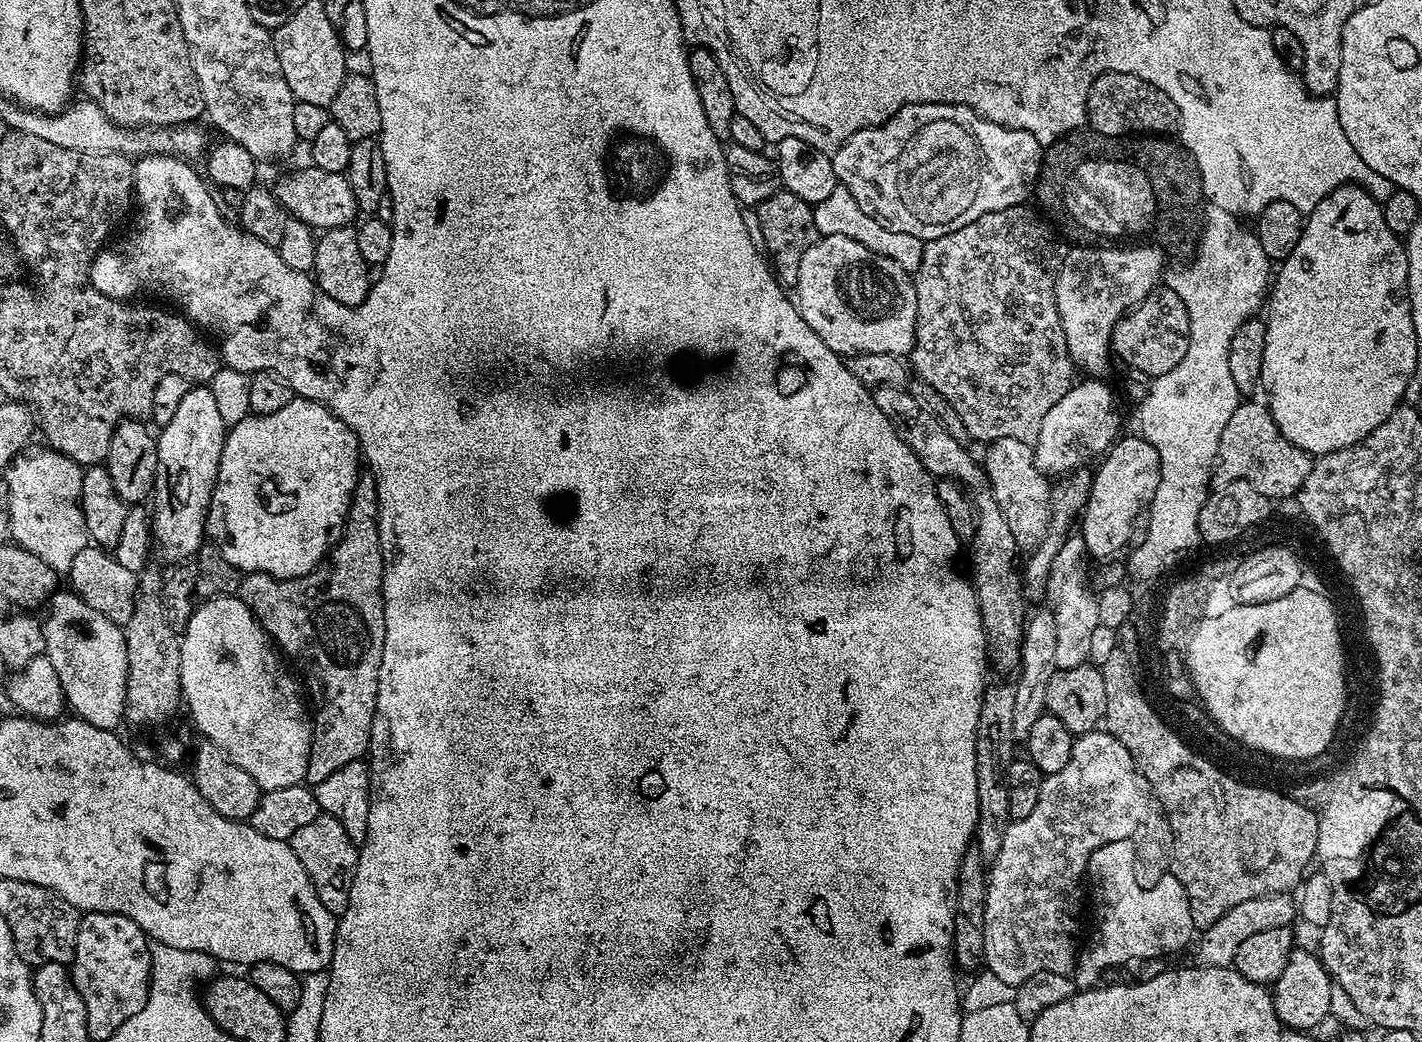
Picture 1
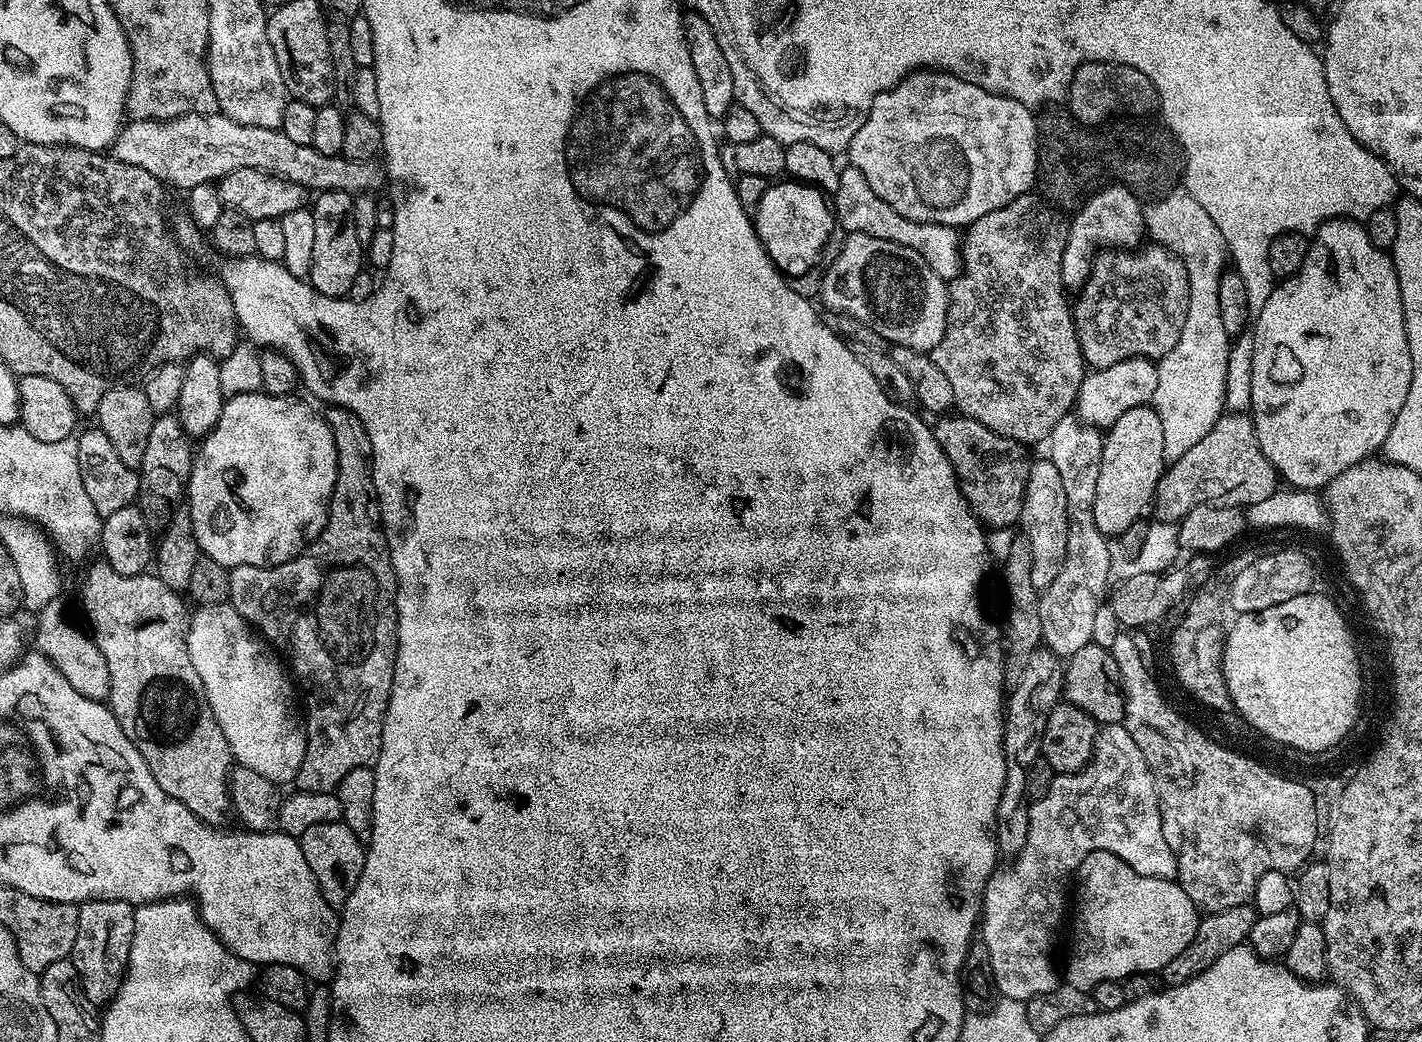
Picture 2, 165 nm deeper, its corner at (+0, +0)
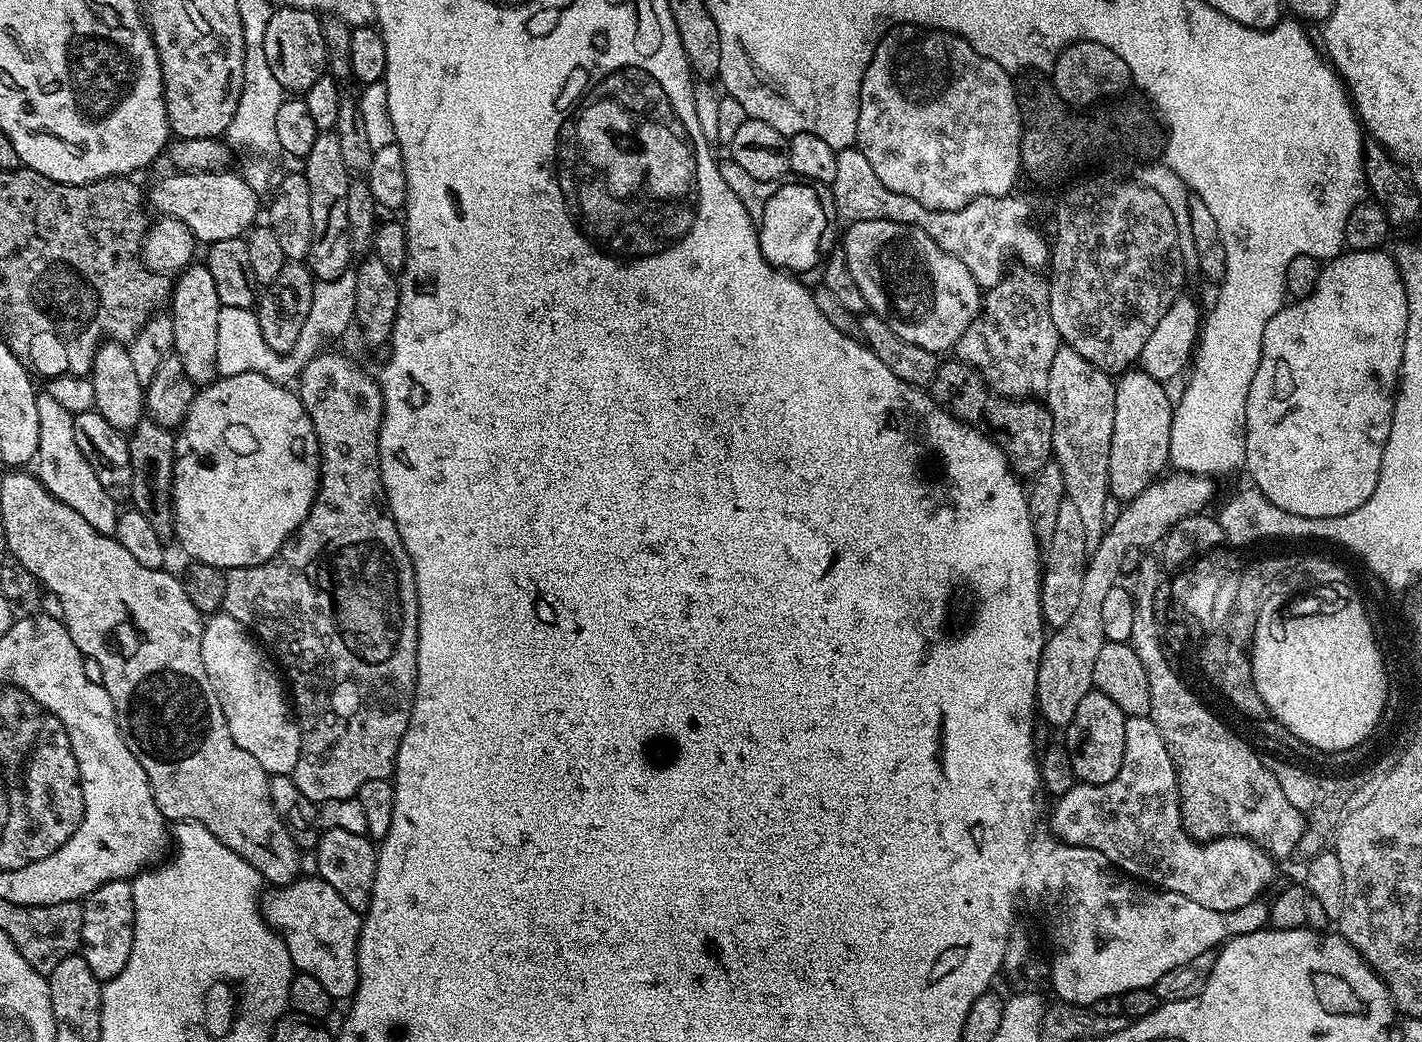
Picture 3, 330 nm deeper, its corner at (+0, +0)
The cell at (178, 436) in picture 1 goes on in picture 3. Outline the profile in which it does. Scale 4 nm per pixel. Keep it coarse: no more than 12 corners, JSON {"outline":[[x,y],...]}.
{"outline":[[204,262],[170,294],[175,355],[197,386],[217,379],[218,314]]}

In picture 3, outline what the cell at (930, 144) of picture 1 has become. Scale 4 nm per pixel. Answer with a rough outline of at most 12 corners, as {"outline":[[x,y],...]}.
{"outline":[[898,24],[862,78],[855,147],[940,212],[956,180],[960,48]]}

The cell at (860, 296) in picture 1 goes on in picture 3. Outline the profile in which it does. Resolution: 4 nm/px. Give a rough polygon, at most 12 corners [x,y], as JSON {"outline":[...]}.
{"outline":[[853,220],[842,255],[886,326],[943,354],[982,312],[922,229]]}

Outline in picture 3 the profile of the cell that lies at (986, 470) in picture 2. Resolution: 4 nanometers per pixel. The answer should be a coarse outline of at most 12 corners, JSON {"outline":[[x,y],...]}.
{"outline":[[937,363],[930,395],[983,427],[1017,476],[1053,459],[1054,418],[997,396],[976,369]]}

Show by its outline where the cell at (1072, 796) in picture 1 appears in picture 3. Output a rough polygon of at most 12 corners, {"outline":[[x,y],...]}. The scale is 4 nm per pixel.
{"outline":[[1151,716],[1118,778],[1055,801],[1056,839],[1218,912],[1261,899],[1273,857],[1193,840]]}

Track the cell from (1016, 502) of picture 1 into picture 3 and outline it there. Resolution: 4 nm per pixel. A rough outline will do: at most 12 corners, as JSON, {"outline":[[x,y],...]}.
{"outline":[[1074,502],[1058,506],[1046,545],[1040,605],[1045,625],[1070,622],[1089,555]]}

